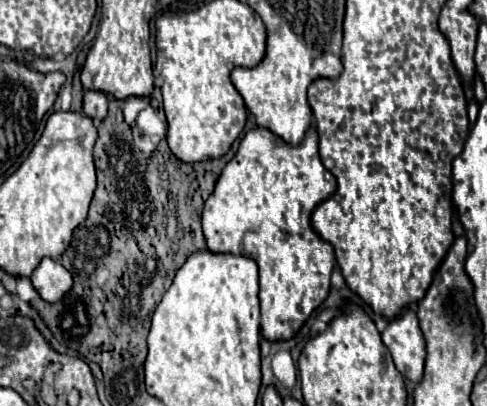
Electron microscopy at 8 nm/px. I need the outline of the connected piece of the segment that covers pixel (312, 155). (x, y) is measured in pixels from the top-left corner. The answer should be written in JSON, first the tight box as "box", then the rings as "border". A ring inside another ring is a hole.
{"box":[202,125,336,341],"border":[[[312,125],[300,145],[290,145],[270,129],[254,127],[244,135],[236,155],[222,169],[212,195],[206,199],[202,213],[202,229],[206,247],[212,253],[234,253],[252,257],[260,267],[260,307],[262,335],[270,341],[290,339],[302,323],[322,305],[330,289],[330,273],[336,265],[334,247],[324,241],[310,223],[312,211],[336,191],[334,175],[318,157],[318,133]]]}

